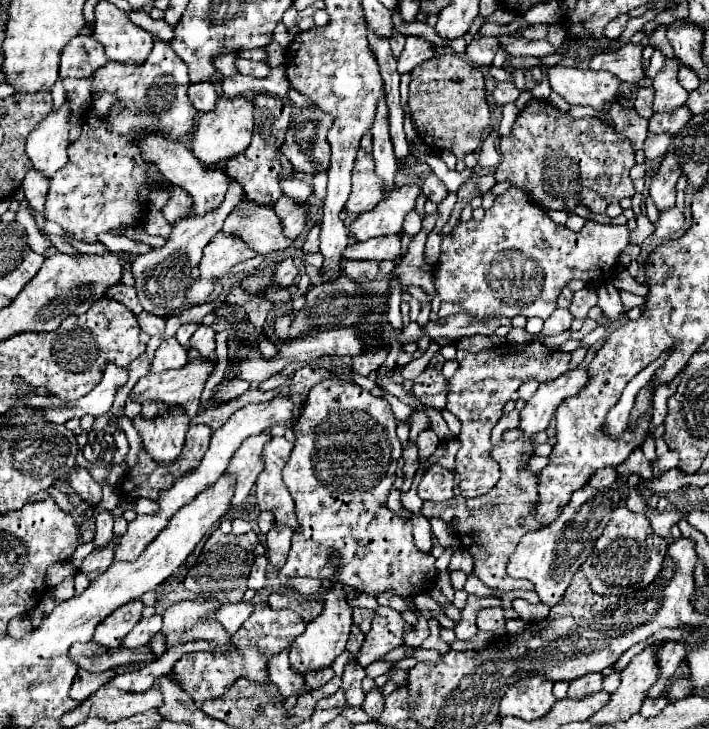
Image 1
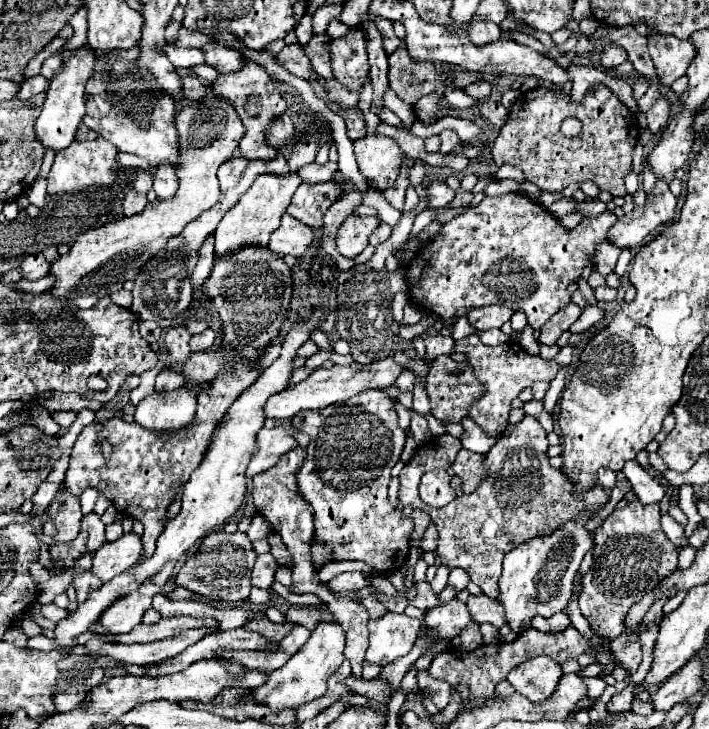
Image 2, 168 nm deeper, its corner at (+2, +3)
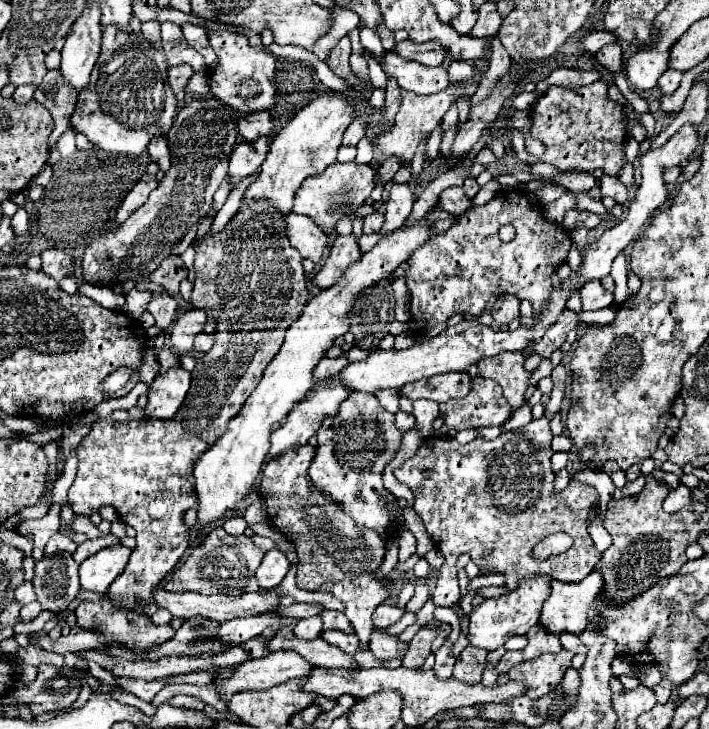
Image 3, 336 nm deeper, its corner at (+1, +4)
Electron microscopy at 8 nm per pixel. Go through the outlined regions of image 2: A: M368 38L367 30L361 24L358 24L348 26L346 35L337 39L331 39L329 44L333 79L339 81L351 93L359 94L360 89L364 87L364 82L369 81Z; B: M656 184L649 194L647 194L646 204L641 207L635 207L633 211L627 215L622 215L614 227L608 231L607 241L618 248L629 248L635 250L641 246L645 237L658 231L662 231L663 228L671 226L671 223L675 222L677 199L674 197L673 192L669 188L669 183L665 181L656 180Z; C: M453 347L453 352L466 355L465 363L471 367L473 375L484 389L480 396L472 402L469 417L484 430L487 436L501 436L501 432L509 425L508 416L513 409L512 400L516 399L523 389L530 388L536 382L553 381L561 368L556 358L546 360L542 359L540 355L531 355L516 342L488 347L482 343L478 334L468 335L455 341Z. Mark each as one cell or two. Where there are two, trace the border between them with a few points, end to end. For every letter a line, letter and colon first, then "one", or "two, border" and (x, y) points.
A: one
B: one
C: one

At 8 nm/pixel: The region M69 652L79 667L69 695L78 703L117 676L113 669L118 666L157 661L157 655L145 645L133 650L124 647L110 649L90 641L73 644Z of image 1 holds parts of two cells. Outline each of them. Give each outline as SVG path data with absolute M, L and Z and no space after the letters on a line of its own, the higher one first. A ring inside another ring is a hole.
M90 641L73 644L69 652L78 667L87 670L88 673L113 671L118 666L126 666L126 664L157 661L157 655L145 645L133 650L124 647L110 649Z
M79 668L76 679L69 690L70 698L80 703L83 699L88 698L90 694L93 694L95 690L98 690L101 686L107 685L107 682L111 678L114 678L114 676L117 676L114 670L100 673L88 673L87 670Z

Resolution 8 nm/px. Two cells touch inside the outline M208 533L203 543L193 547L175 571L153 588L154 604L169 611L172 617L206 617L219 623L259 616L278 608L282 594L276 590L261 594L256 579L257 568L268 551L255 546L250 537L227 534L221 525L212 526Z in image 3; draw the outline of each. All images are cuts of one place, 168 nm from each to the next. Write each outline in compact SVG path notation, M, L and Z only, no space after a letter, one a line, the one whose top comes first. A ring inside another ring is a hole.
M221 525L212 526L203 543L191 549L190 554L175 568L175 571L164 578L162 588L168 592L193 592L203 595L238 594L259 591L256 571L267 550L255 546L252 538L241 535L227 534Z
M158 585L153 588L154 604L159 608L166 609L172 617L186 619L190 617L206 617L211 618L219 623L228 622L236 618L245 618L251 616L259 616L265 613L270 613L271 610L278 608L279 598L282 597L280 592L276 590L267 590L261 594L259 591L238 596L228 596L227 594L211 594L203 595L193 592L174 593L168 592Z

